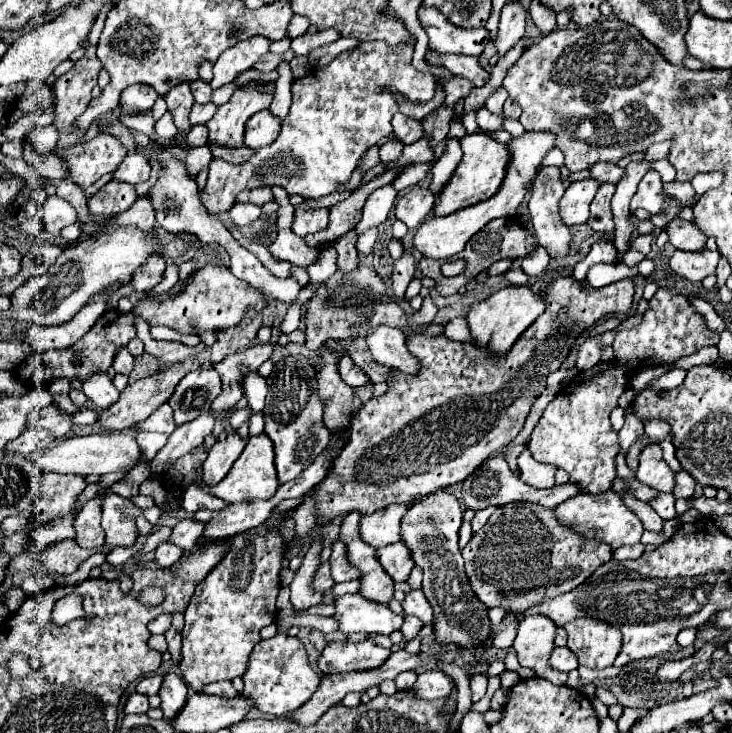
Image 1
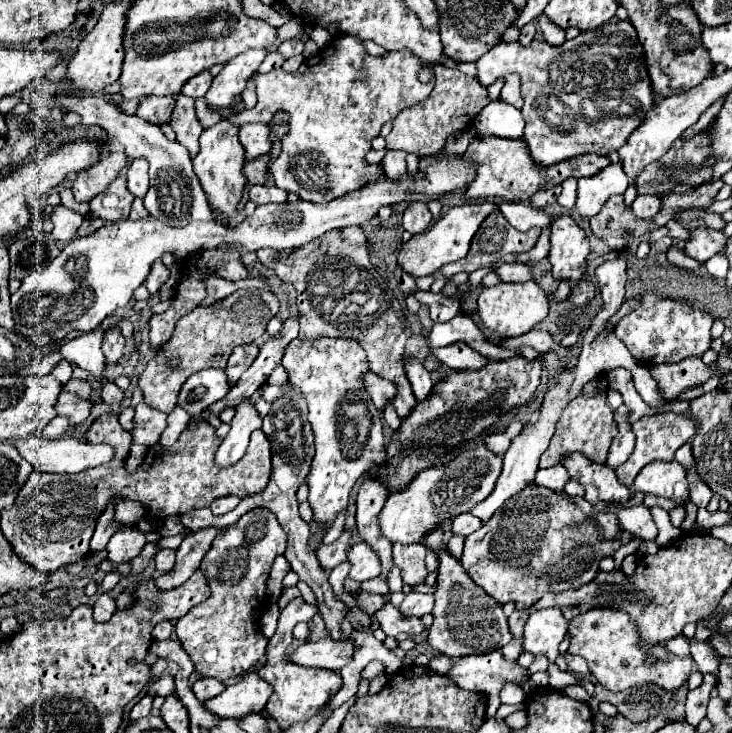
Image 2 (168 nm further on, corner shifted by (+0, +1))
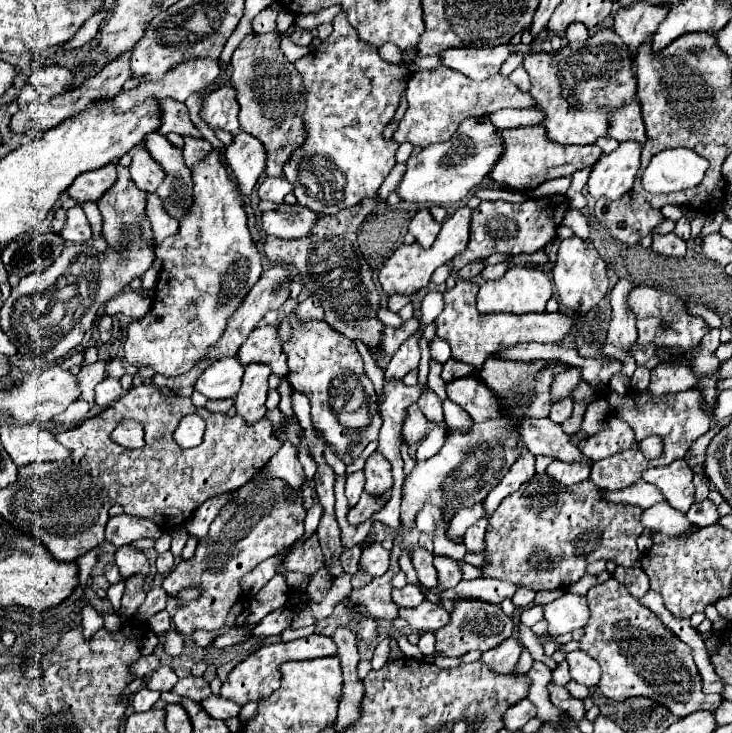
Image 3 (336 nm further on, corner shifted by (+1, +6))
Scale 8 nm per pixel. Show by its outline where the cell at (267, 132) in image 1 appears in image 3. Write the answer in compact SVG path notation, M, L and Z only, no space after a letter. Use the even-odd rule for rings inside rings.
M239 131L233 137L233 143L225 149L225 159L231 171L235 173L235 179L239 179L241 193L249 197L253 185L265 169L263 145L253 135Z

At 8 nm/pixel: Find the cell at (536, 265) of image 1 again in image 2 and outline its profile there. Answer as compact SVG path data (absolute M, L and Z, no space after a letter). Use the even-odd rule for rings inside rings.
M500 264L496 268L496 276L502 280L502 282L524 282L530 276L530 266L506 266L506 264Z

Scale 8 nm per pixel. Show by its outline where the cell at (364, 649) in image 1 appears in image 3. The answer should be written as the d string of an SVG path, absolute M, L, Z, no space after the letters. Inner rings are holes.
M309 635L305 639L297 639L291 643L275 643L275 645L265 645L257 649L253 655L249 655L245 661L241 661L225 679L221 685L221 697L237 703L237 705L247 705L251 701L261 701L267 699L277 687L279 687L279 665L285 661L301 661L301 659L315 659L315 657L333 657L337 655L335 643L331 637L325 635Z

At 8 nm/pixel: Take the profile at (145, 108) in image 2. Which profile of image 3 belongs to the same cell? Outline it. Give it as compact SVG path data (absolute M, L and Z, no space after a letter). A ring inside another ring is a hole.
M163 99L163 101L159 101L159 113L161 113L161 117L159 117L161 119L159 133L167 135L167 133L175 131L179 135L201 137L201 133L197 131L197 127L189 119L185 103L175 101L175 99Z

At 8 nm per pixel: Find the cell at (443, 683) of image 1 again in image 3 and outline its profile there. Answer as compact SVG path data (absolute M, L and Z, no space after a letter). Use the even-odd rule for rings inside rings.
M511 637L505 639L499 647L485 651L481 655L481 661L487 663L487 667L491 667L491 671L499 675L515 675L519 655L521 655L521 645Z

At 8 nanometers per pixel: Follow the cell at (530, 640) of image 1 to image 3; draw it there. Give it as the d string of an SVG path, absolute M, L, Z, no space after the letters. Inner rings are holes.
M567 591L559 599L543 607L543 619L547 621L547 631L551 637L571 633L573 629L579 629L587 623L589 619L587 601L585 597Z

